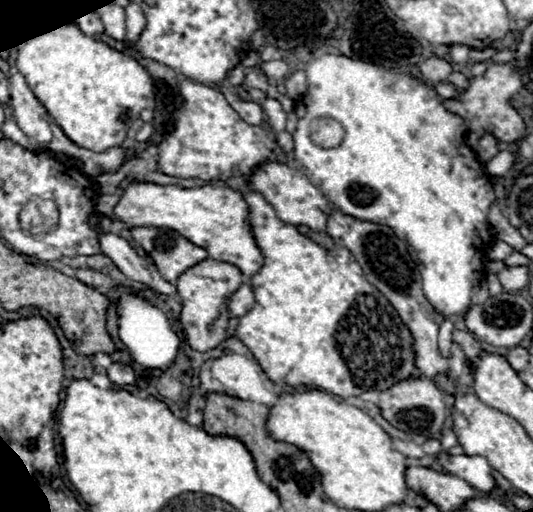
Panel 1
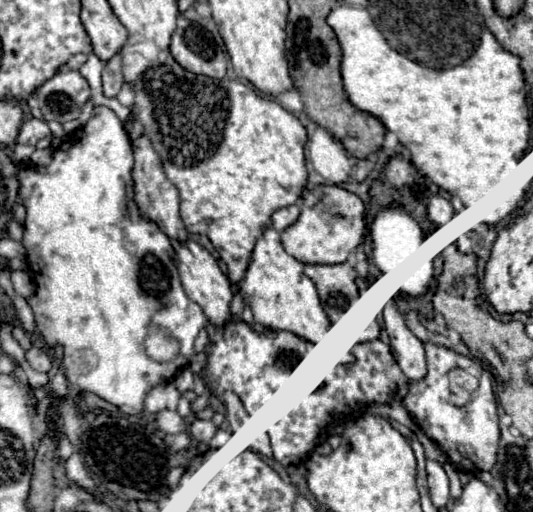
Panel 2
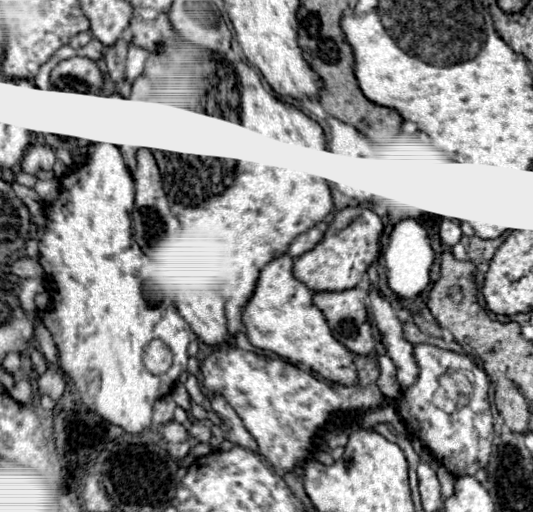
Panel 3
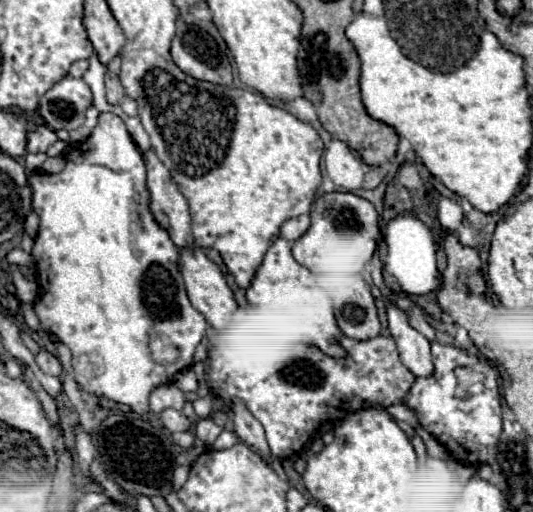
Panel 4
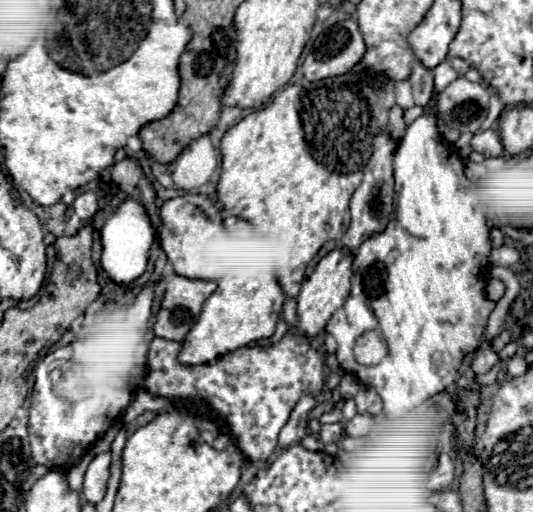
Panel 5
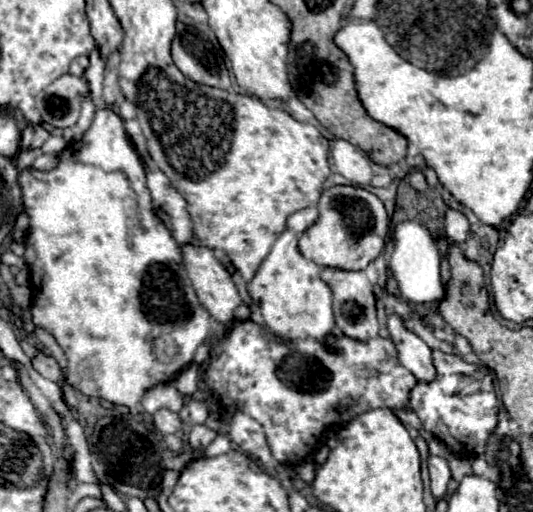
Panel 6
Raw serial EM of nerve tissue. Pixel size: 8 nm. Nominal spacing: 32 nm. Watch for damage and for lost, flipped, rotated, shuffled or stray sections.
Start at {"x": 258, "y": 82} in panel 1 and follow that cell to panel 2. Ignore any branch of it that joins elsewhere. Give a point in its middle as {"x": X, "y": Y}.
{"x": 202, "y": 431}

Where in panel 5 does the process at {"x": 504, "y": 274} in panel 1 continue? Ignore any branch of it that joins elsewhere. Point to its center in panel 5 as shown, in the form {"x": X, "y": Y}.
{"x": 487, "y": 143}

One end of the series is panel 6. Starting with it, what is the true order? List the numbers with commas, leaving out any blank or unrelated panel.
6, 4, 2, 5, 3, 1

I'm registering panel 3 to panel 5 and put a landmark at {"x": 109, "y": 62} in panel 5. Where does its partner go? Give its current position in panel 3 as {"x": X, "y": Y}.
{"x": 422, "y": 54}

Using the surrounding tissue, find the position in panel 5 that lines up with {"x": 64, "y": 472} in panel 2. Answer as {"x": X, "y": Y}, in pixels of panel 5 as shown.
{"x": 452, "y": 475}

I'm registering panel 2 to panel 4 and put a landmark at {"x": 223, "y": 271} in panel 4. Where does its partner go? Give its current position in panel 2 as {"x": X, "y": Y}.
{"x": 216, "y": 260}

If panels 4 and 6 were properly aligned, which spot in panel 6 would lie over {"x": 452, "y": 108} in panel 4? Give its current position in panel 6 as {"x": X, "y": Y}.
{"x": 460, "y": 113}

